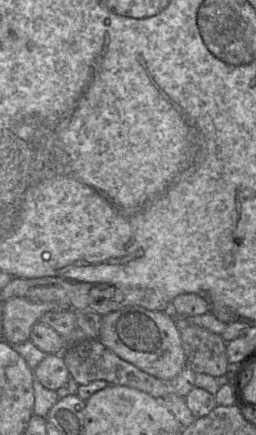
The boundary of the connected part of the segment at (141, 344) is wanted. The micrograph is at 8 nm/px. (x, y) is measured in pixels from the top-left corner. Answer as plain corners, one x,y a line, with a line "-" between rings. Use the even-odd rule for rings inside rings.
125,306
102,317
99,341
123,360
164,381
175,378
186,367
186,356
176,321
169,312
151,311
141,306

